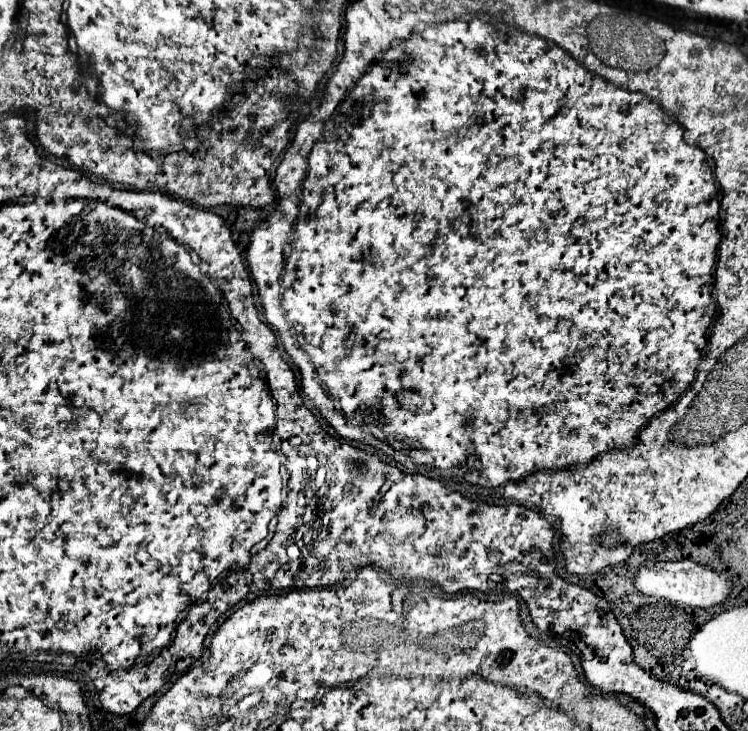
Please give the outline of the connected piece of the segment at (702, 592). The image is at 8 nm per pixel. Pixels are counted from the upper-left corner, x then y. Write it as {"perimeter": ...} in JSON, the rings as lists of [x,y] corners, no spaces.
{"perimeter":[[[682,559],[682,561],[672,561],[672,563],[652,563],[652,565],[644,565],[638,569],[636,573],[636,587],[644,593],[644,595],[654,595],[660,599],[670,599],[670,597],[678,597],[678,605],[684,607],[698,607],[698,609],[710,609],[716,605],[722,605],[728,595],[732,593],[732,579],[728,573],[718,573],[706,565],[694,563],[690,559]]]}

